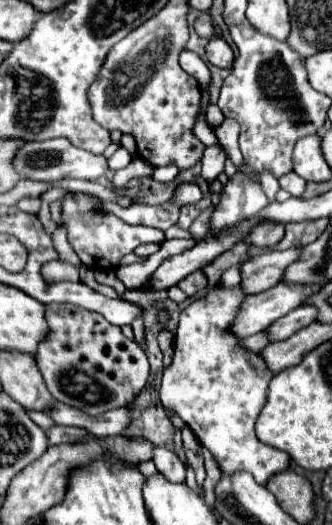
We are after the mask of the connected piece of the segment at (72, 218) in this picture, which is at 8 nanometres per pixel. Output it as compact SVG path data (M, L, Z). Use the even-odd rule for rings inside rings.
M86 193L66 197L62 203L64 203L62 205L62 213L64 213L62 223L66 223L66 227L68 227L68 239L74 247L74 251L78 253L80 261L90 269L116 269L122 255L132 253L138 245L164 241L164 233L160 229L152 229L152 227L144 227L144 225L136 225L136 227L128 225L115 215L108 215L108 213L100 211L96 207L94 199Z

